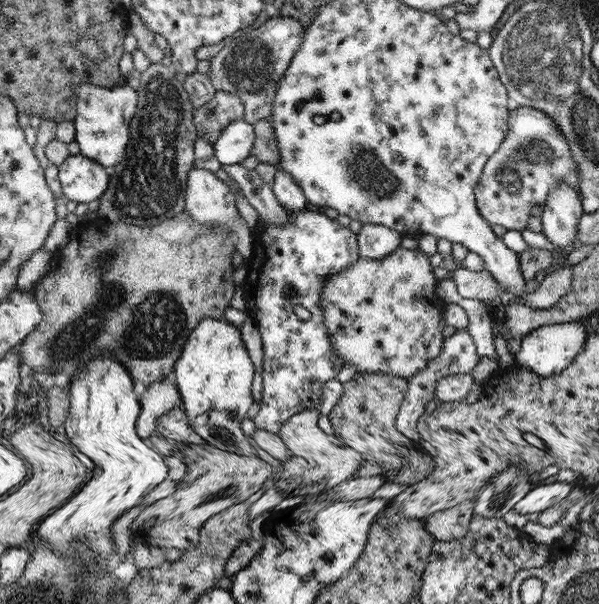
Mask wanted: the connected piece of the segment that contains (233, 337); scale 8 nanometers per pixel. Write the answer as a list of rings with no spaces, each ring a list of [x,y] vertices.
[[[210,317],[196,325],[187,342],[174,371],[175,384],[180,390],[190,427],[206,443],[218,449],[258,459],[255,448],[252,451],[250,437],[246,437],[240,429],[240,421],[254,403],[250,385],[256,371],[240,331],[226,323],[225,319]]]

